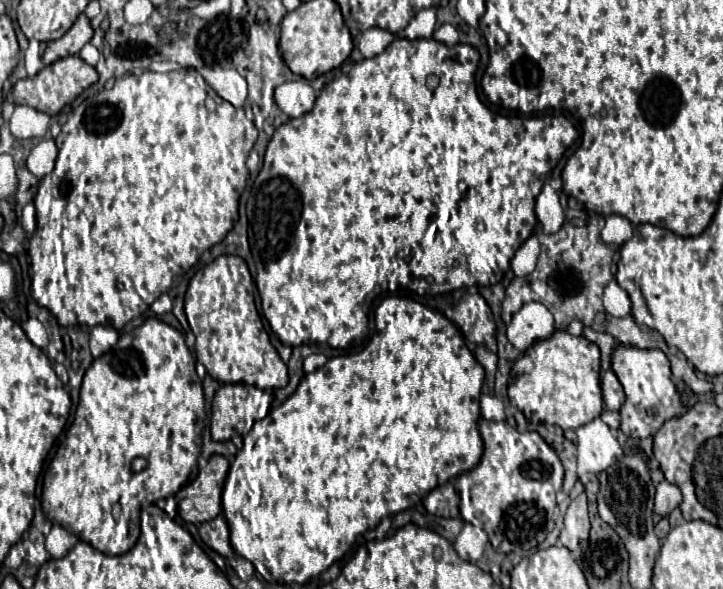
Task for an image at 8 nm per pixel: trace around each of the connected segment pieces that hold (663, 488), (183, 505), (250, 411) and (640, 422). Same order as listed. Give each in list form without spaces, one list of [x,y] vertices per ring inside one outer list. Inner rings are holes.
[[[668,481],[658,483],[656,497],[654,497],[654,513],[656,515],[670,515],[680,505],[680,489]]]
[[[212,455],[198,477],[176,493],[180,517],[188,523],[204,523],[222,511],[222,487],[228,475],[228,459]]]
[[[244,383],[223,384],[214,399],[212,399],[212,413],[210,413],[210,431],[214,441],[228,441],[237,433],[245,436],[253,424],[268,415],[272,406],[273,396],[268,391],[260,390]]]
[[[616,345],[612,351],[612,371],[620,379],[626,401],[620,409],[620,431],[634,439],[652,437],[664,421],[682,415],[686,411],[688,395],[680,393],[672,381],[670,373],[670,361],[660,349],[640,349],[632,345]]]

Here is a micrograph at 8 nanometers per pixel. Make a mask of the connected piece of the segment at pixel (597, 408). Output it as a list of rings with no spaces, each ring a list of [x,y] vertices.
[[[556,331],[552,339],[534,343],[512,365],[508,383],[510,401],[534,423],[550,423],[566,429],[578,429],[600,417],[604,411],[600,389],[600,351],[584,337]]]

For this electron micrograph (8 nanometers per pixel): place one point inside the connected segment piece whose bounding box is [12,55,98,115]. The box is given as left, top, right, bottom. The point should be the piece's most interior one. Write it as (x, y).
(58, 84)

